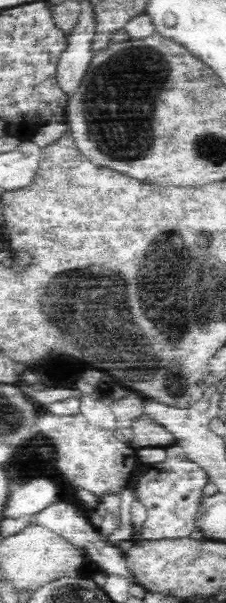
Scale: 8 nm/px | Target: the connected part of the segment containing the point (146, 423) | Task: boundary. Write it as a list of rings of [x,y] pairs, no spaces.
[[[142,415],[133,422],[133,436],[130,443],[135,450],[145,447],[163,447],[176,444],[174,432],[161,425],[152,415]]]

